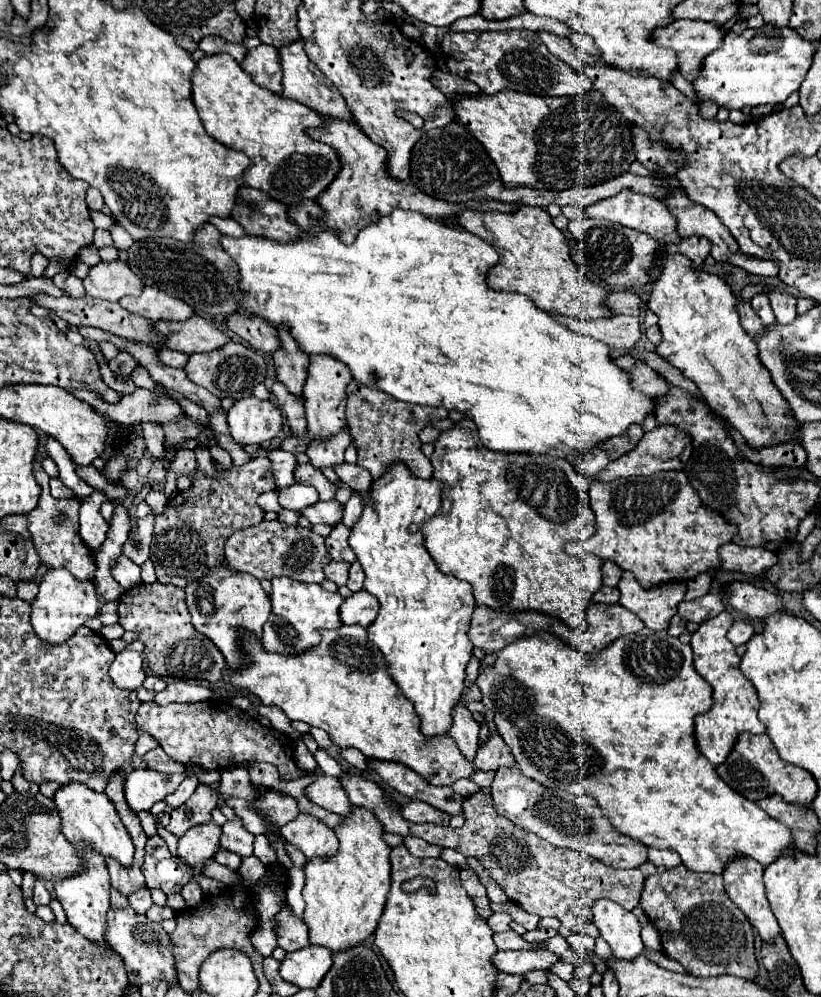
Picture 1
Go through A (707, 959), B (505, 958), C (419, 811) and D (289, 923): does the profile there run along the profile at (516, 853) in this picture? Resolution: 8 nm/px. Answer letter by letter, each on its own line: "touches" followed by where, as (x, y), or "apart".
A: touches (641, 891)
B: apart
C: touches (421, 822)
D: apart

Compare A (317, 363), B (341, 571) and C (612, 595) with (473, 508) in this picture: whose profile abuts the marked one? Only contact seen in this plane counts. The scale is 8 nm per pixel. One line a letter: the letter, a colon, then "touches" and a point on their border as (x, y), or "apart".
A: apart
B: apart
C: touches (595, 592)

